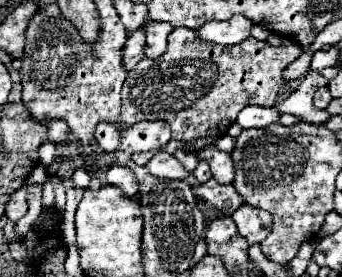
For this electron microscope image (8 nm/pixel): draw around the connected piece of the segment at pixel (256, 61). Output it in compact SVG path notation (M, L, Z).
M174 28L168 36L168 50L160 58L156 58L156 60L144 58L142 62L138 62L138 66L134 70L128 72L128 78L122 86L120 122L132 126L140 120L166 120L172 128L172 138L164 146L164 150L170 154L174 154L176 150L198 152L200 148L214 144L220 136L224 136L228 126L236 120L238 112L244 106L248 106L248 104L274 106L284 88L282 72L300 54L302 54L302 50L298 48L298 44L294 44L290 40L286 46L270 46L270 44L260 42L250 36L240 44L222 46L222 44L210 44L210 42L198 40L194 36L194 32L188 28Z

